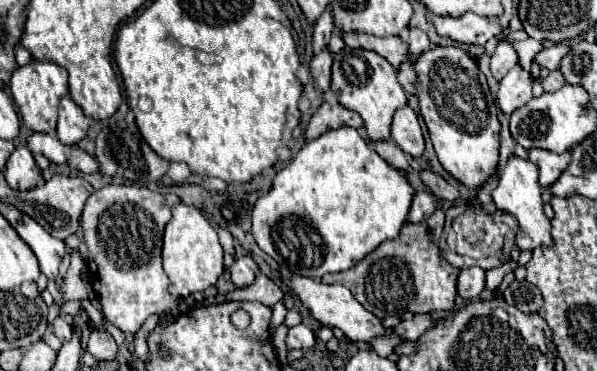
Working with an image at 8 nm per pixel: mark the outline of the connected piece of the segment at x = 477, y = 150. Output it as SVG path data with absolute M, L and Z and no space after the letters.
M432 46L428 52L422 52L416 62L416 96L420 100L420 114L428 126L430 140L440 164L450 172L458 182L466 184L468 188L482 186L498 166L498 148L500 148L500 122L496 118L496 102L488 90L486 76L480 72L476 60L466 54L462 48L456 46Z

